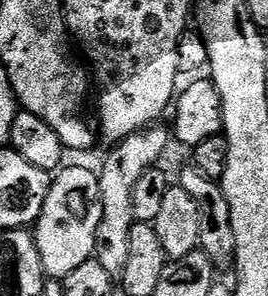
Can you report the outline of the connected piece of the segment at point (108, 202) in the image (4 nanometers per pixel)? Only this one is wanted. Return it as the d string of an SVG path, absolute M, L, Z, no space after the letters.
M154 126L144 128L131 138L120 141L117 148L105 160L105 165L99 168L101 182L101 201L103 202L103 218L97 231L97 250L95 259L107 274L120 278L123 266L127 266L127 253L131 226L135 222L131 210L131 190L135 190L135 182L143 176L148 168L158 163L157 159L165 152L165 147L171 144L171 132L168 127Z

